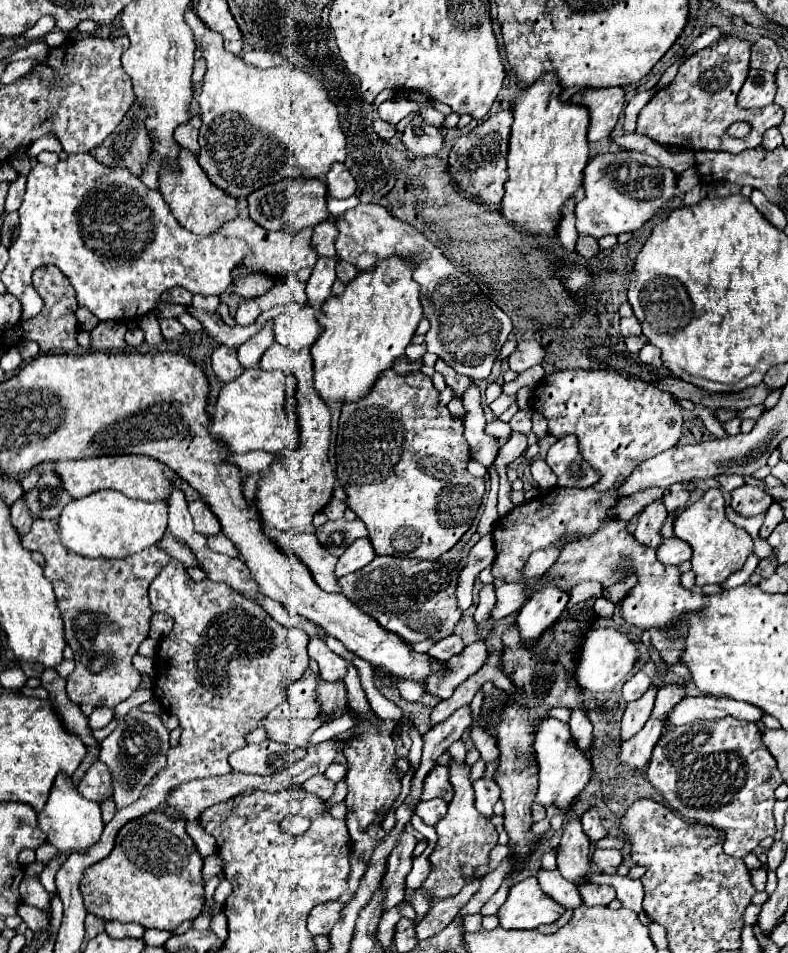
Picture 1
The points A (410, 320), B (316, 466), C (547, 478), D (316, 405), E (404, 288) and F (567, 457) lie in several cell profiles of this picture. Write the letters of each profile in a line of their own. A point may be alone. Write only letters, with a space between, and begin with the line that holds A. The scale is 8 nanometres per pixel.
A E
B D
C
F

